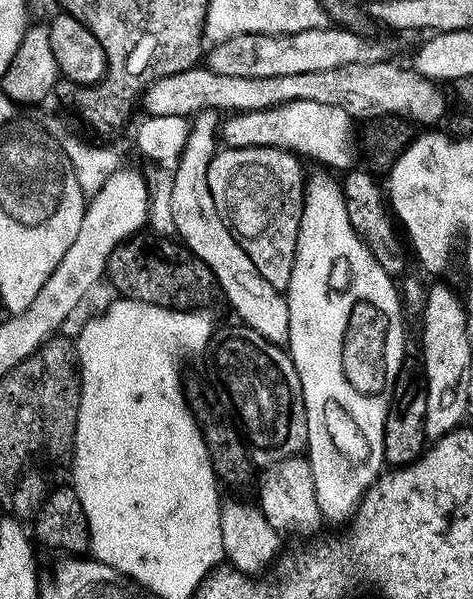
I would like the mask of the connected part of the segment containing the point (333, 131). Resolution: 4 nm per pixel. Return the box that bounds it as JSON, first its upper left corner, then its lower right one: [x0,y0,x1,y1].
[220,101,360,171]

